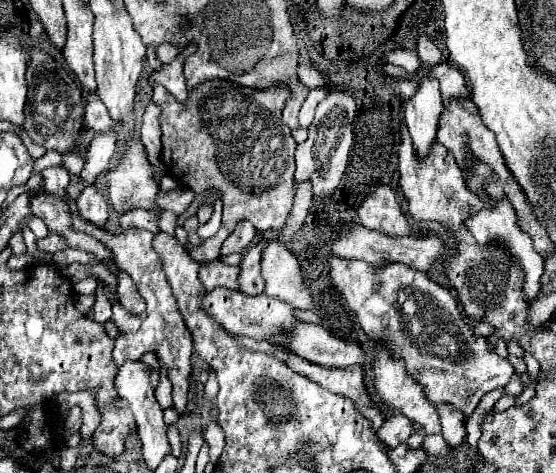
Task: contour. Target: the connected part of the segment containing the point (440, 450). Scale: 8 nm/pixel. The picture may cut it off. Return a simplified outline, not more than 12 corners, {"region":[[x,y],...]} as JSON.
{"region":[[429,436],[423,450],[431,456],[449,456],[443,436]]}

